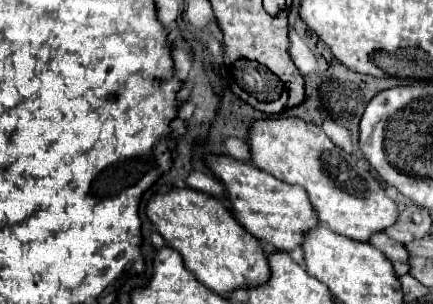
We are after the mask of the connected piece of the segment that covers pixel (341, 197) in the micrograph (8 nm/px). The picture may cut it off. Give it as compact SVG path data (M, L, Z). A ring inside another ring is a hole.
M299 118L259 120L249 130L253 166L273 174L287 184L299 184L307 190L315 206L319 224L357 242L369 242L377 232L395 224L397 204L385 194L383 184L373 178L359 152L347 154L335 146L321 126Z

